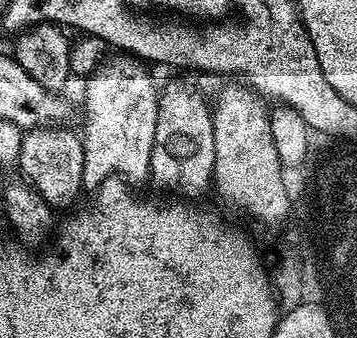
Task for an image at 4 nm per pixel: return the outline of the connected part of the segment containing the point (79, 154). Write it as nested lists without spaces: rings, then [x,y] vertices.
[[[39,127],[27,129],[22,134],[22,146],[17,159],[17,168],[22,168],[21,176],[33,185],[34,190],[52,207],[66,201],[77,189],[83,188],[84,147],[77,132],[66,127]]]

